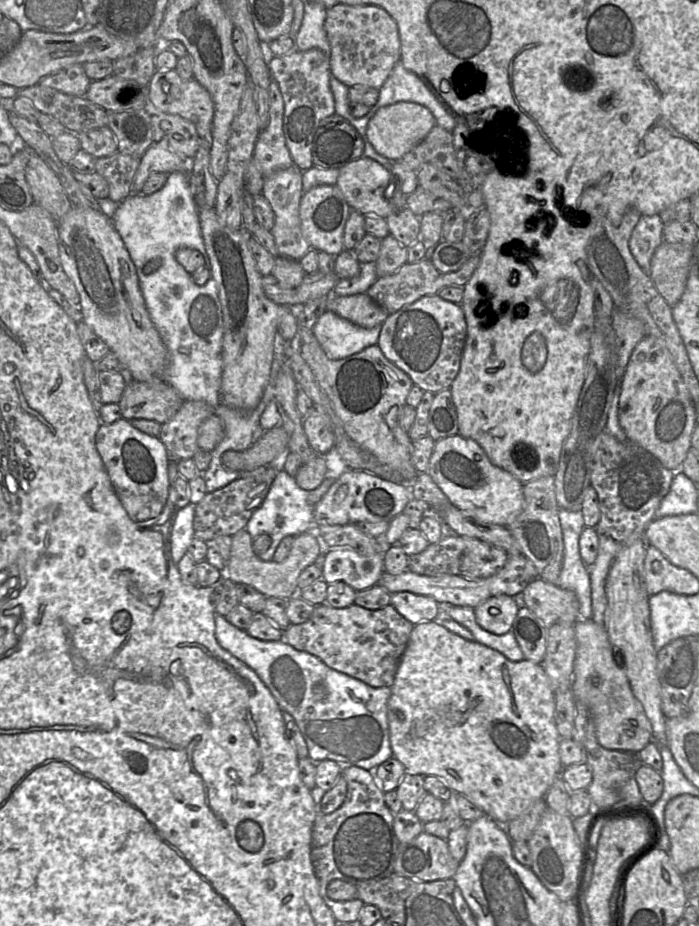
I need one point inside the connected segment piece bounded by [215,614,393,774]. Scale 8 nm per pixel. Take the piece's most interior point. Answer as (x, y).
(341, 718)

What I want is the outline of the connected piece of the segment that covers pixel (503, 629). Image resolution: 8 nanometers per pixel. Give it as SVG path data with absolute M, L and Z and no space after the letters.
M497 595L475 607L474 613L481 628L495 635L504 635L511 630L518 609L513 597Z

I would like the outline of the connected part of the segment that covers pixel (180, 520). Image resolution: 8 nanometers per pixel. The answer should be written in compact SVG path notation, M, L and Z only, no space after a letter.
M189 503L174 514L170 532L170 546L173 562L177 564L188 552L194 538L194 512L196 504Z

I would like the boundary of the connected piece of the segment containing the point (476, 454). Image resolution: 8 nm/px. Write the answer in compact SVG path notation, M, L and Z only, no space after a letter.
M456 434L436 441L427 473L451 504L479 521L507 527L522 510L523 483L492 464L472 439Z

